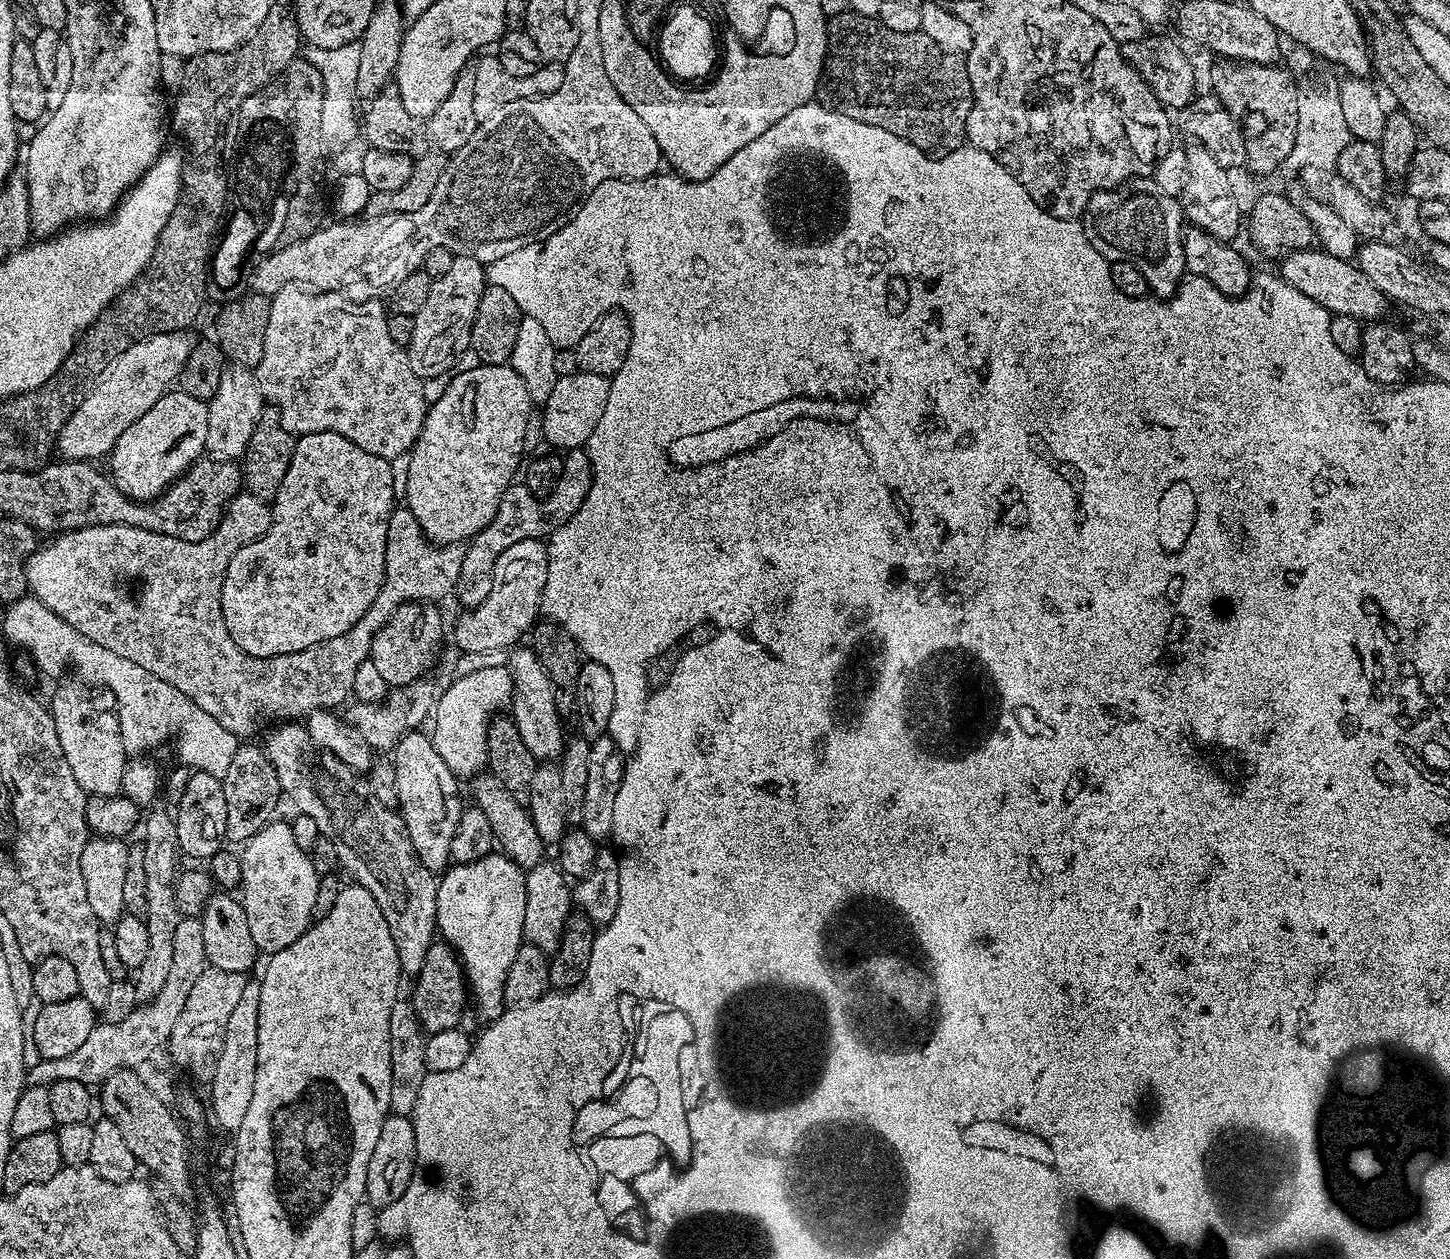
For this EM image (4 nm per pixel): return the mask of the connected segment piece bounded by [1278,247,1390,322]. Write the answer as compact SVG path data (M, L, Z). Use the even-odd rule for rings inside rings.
M1315 247L1304 248L1301 252L1292 252L1279 261L1278 275L1290 286L1302 290L1306 298L1314 298L1332 316L1349 316L1361 322L1376 322L1390 307L1388 297L1384 296L1366 274L1356 267L1351 259L1334 257Z

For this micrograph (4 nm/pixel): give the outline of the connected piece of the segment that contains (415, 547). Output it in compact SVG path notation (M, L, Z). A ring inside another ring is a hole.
M241 490L228 504L218 527L205 540L198 542L186 542L161 532L151 532L142 530L138 526L126 526L125 524L92 524L88 528L75 528L72 532L62 532L55 538L49 539L52 541L45 548L44 545L37 547L36 551L28 557L28 563L24 565L26 588L35 599L42 601L54 614L58 614L58 618L62 618L67 624L74 626L74 630L78 630L83 636L90 638L90 642L98 642L98 646L106 646L106 650L114 650L114 654L122 654L122 658L130 658L130 662L138 662L138 666L142 666L142 670L150 670L150 674L158 674L158 678L162 678L162 682L170 682L170 686L178 686L178 690L182 690L182 694L186 694L186 698L190 698L198 707L206 710L206 714L210 714L210 718L214 718L214 722L218 722L218 726L226 726L226 730L230 730L230 734L234 734L238 738L252 738L256 727L263 722L264 716L273 716L276 722L288 722L293 718L306 718L312 712L339 709L339 704L347 705L353 695L354 676L358 668L371 657L374 638L387 626L390 617L404 604L440 602L443 596L451 597L458 582L458 570L462 570L462 558L464 557L464 548L459 544L441 546L427 540L424 531L420 529L418 522L413 518L412 511L407 506L397 507L390 518L390 526L386 530L386 570L384 571L382 590L378 594L378 598L374 598L374 606L370 606L367 614L349 632L334 638L328 644L319 644L310 650L282 654L274 658L254 658L239 648L234 642L234 638L230 638L230 630L226 630L226 622L222 618L222 578L226 578L230 558L234 558L234 554L238 554L238 550L242 550L242 546L254 542L259 536L266 535L271 524L271 507L265 501L252 495L251 491ZM116 576L140 576L140 597L135 600L130 593L123 592L116 585Z

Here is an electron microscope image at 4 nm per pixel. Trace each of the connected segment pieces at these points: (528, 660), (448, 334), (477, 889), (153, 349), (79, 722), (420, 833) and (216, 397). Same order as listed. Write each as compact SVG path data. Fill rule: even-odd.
M517 647L512 654L510 671L513 682L513 701L510 705L510 714L513 724L519 732L522 742L525 743L531 756L537 762L557 761L564 750L566 731L564 732L562 728L562 720L556 704L558 694L552 685L552 679L546 674L542 662L538 662L531 647Z
M454 255L454 262L450 266L450 271L442 274L442 278L433 280L432 289L426 298L426 303L422 305L422 310L418 310L418 314L412 317L414 338L410 338L410 346L406 350L408 361L414 370L414 374L418 374L421 380L432 379L454 368L455 363L462 358L463 352L471 349L474 318L478 314L478 302L482 298L485 287L485 265L481 264L480 260L473 256Z
M493 854L490 856L483 856L481 860L475 860L469 864L453 863L439 877L436 885L436 926L439 935L454 949L459 961L464 965L464 973L466 975L466 982L470 987L471 995L474 997L474 1004L480 1007L480 1016L484 1022L491 1022L496 1020L506 1010L504 1002L504 987L506 986L506 974L510 970L510 965L514 962L514 954L518 954L520 945L525 943L524 939L524 919L526 918L526 882L524 877L526 872L515 864L513 860L508 859L503 854Z
M188 330L154 332L133 339L115 353L108 365L94 377L93 388L85 394L84 401L71 409L68 421L56 438L55 451L61 452L59 455L65 460L96 462L99 456L107 457L118 438L122 438L122 430L134 426L134 422L138 422L138 418L142 418L142 414L169 391L173 382L179 381L186 358L192 353L192 334Z
M68 684L52 696L50 711L62 742L62 754L74 770L74 779L82 790L94 796L118 796L123 789L124 767L129 753L124 746L120 717L104 700L95 700L83 687ZM81 688L81 689L80 689Z
M409 730L400 737L394 749L394 778L398 786L398 800L400 802L399 814L404 820L406 826L406 834L410 838L410 842L414 846L414 854L418 854L418 858L422 862L422 866L426 866L434 874L440 874L449 867L452 860L452 839L458 830L458 822L462 818L466 807L465 801L460 801L460 788L458 785L458 777L450 770L450 766L446 766L446 762L442 762L442 754L438 754L438 750L434 750L431 739L427 735L423 736L423 731Z
M229 363L225 367L222 378L218 378L218 390L214 390L212 399L207 401L208 418L206 424L206 446L205 453L214 460L235 460L243 457L246 446L250 446L250 436L254 434L254 428L262 410L266 407L264 395L256 381L256 374L253 369L244 368L241 364Z

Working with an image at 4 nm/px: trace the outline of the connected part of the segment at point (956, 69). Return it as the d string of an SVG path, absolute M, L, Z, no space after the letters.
M851 10L844 12L841 16L831 17L828 20L828 53L824 56L824 68L820 71L820 84L816 87L816 96L819 103L836 113L837 116L854 118L858 124L878 126L882 132L894 134L897 140L911 144L912 147L917 148L926 156L933 158L945 156L954 150L965 147L966 144L964 131L966 130L966 118L970 114L970 106L972 105L972 87L970 86L965 57L956 56L952 52L944 52L934 42L930 42L930 38L926 38L926 34L922 31L898 34L887 28L877 17L859 16Z

